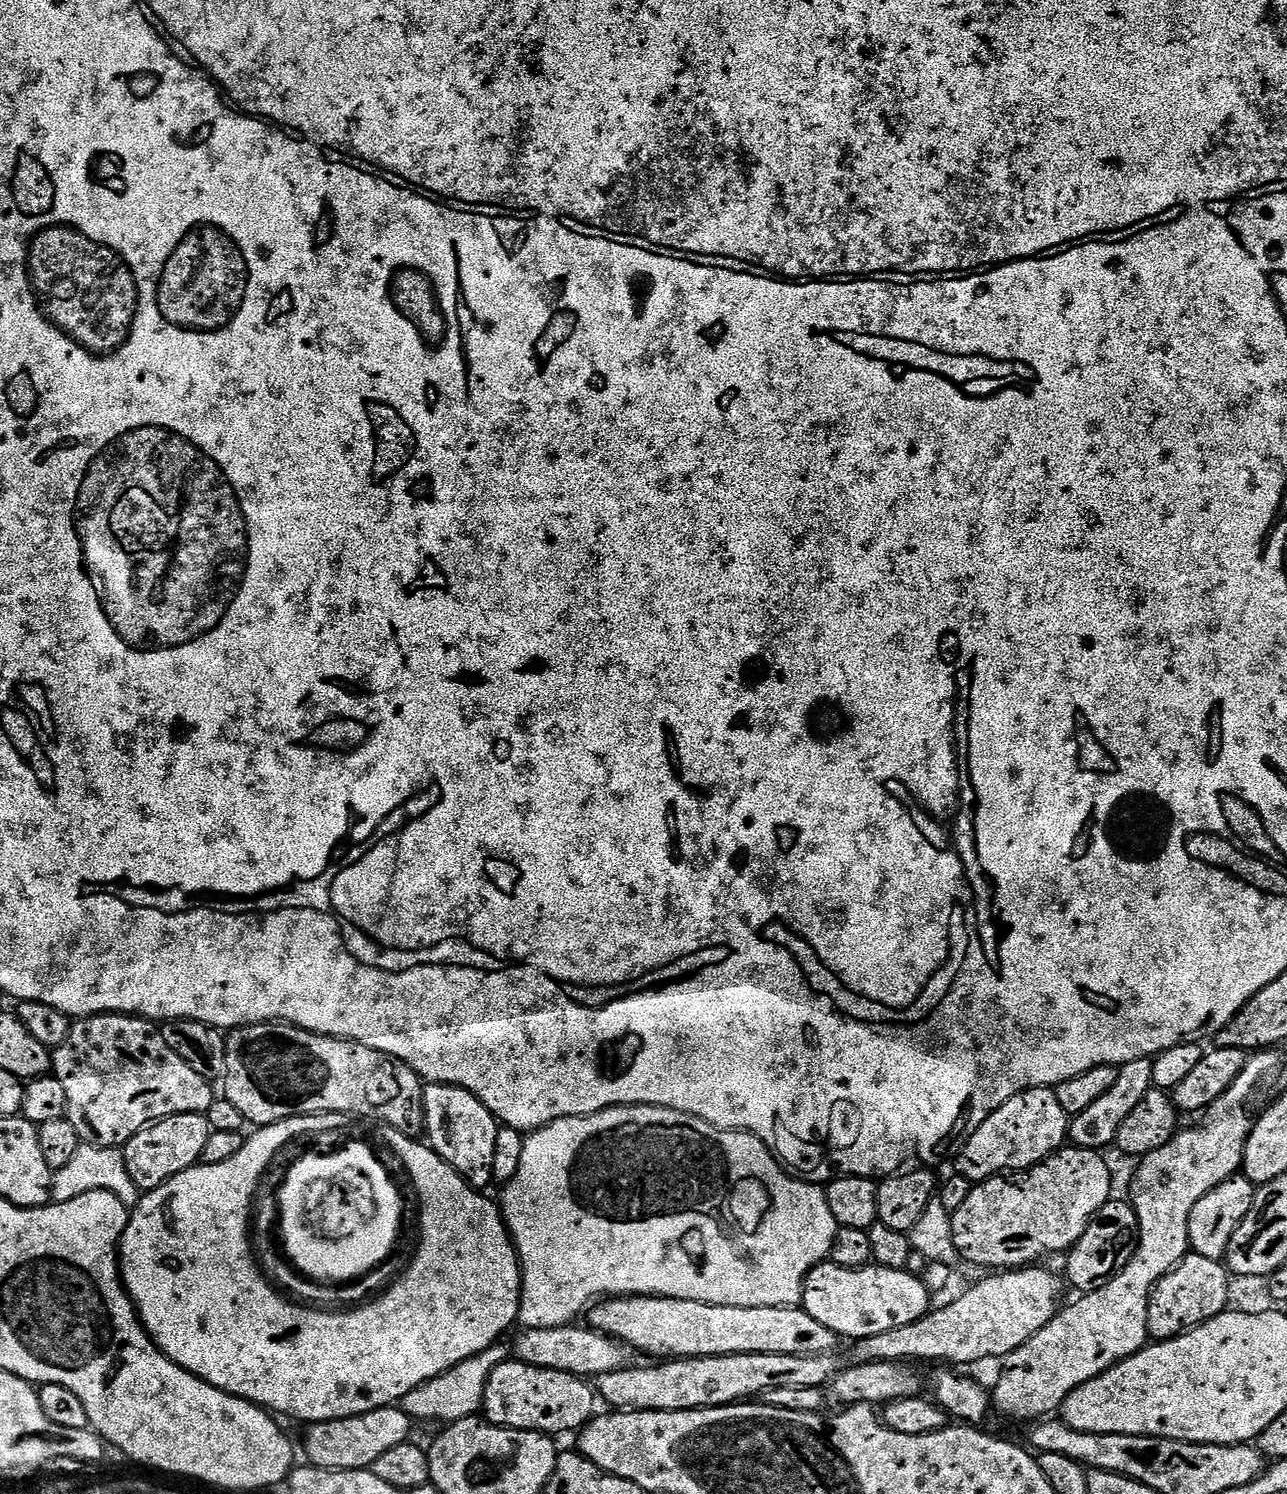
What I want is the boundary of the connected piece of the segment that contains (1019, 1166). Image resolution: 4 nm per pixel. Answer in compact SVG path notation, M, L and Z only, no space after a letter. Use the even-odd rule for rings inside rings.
M1032 1088L1029 1092L1019 1092L998 1110L994 1110L994 1114L990 1114L990 1118L986 1118L986 1122L982 1122L982 1126L978 1126L974 1134L970 1134L966 1146L954 1158L955 1171L965 1176L967 1180L979 1182L988 1180L992 1176L1022 1172L1026 1168L1033 1168L1047 1156L1051 1156L1053 1152L1065 1147L1069 1123L1070 1118L1062 1110L1062 1105L1058 1102L1053 1089Z

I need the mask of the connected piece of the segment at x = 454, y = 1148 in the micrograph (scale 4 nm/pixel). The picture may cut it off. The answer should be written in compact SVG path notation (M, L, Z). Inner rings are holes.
M428 1084L424 1090L424 1126L427 1143L473 1188L484 1190L487 1184L493 1183L498 1121L477 1096L470 1094L470 1090L449 1084Z

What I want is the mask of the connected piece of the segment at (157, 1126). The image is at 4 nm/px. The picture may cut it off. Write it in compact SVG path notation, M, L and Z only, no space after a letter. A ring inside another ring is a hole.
M198 1112L158 1120L122 1145L126 1170L130 1170L130 1178L134 1178L141 1193L152 1192L170 1178L201 1163L200 1155L206 1146L206 1138L210 1138L211 1133L212 1127L208 1124L207 1115Z

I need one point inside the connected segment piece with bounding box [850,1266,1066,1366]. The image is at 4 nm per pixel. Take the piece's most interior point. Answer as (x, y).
(998, 1315)

